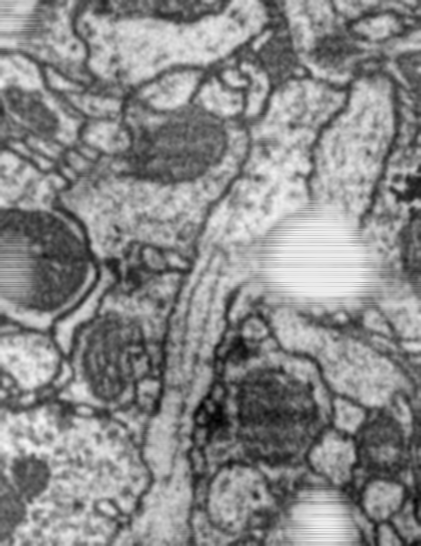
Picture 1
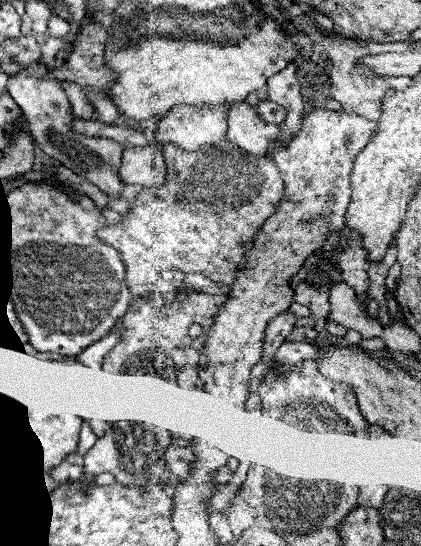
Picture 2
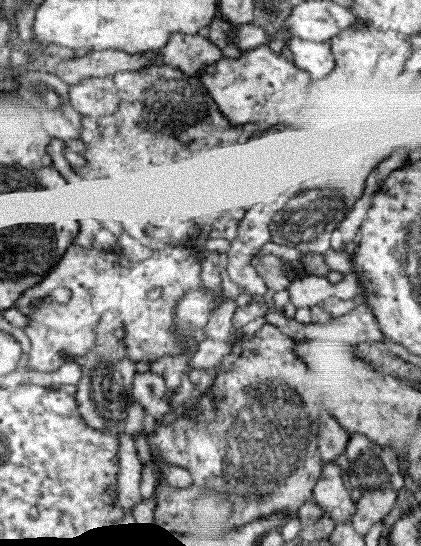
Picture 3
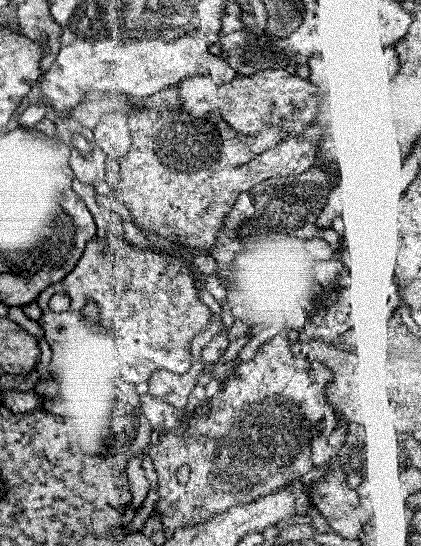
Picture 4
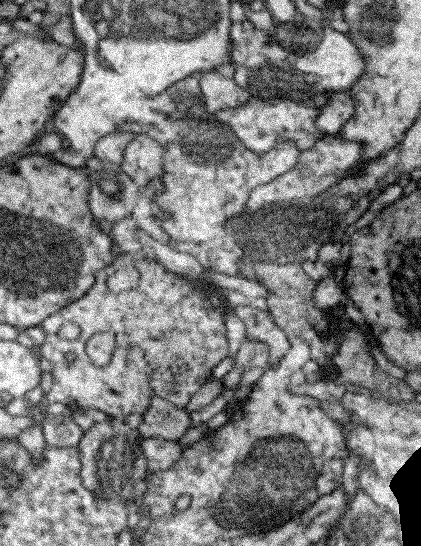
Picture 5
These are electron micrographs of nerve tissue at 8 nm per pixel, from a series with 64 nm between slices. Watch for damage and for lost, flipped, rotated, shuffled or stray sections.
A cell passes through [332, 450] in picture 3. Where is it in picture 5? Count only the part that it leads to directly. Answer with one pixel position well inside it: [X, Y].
[330, 479]

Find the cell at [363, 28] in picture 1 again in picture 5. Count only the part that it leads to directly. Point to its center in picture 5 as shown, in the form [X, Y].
[268, 72]

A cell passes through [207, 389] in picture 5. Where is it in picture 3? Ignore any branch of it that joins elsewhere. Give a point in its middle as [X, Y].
[220, 326]

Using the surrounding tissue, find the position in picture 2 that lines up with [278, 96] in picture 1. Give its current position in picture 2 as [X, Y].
[312, 129]

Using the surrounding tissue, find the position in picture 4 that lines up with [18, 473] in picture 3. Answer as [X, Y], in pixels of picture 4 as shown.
[20, 503]

